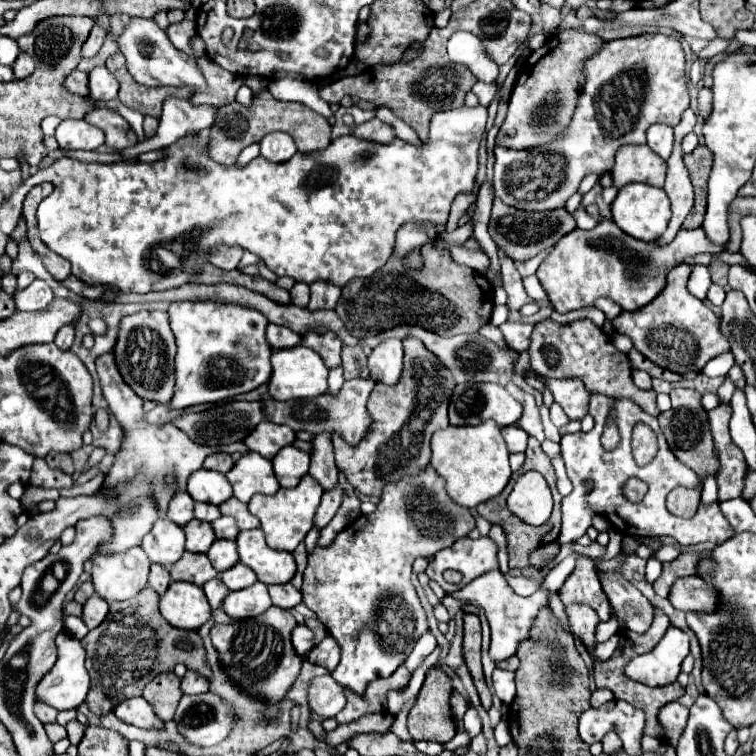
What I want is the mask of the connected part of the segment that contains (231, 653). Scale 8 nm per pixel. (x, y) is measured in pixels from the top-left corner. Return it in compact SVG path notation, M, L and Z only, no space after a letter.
M269 607L267 613L243 619L231 625L215 625L211 629L211 641L219 651L219 659L229 677L239 683L241 689L263 695L271 705L279 703L295 683L301 671L301 657L291 645L291 631L297 627L291 611Z

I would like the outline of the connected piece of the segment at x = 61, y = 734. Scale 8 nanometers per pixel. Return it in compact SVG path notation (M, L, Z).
M49 723L49 725L45 725L45 731L47 731L47 735L49 735L49 739L51 739L53 743L57 743L57 741L61 741L61 739L67 737L65 727L61 727L59 723Z

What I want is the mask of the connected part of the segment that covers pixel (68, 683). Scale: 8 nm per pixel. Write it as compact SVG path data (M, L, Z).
M61 631L57 635L57 663L53 665L51 673L43 677L35 695L39 701L45 701L47 705L63 711L63 709L77 709L85 701L87 693L89 693L89 673L85 669L85 649L79 643L79 639Z

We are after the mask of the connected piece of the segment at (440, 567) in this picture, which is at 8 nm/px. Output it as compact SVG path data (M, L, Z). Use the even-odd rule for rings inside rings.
M481 537L481 539L459 539L455 541L453 547L449 549L443 549L435 555L433 563L427 567L427 575L431 581L437 581L441 585L441 589L445 593L453 593L453 591L459 591L463 589L469 581L477 579L479 575L491 571L491 569L497 569L497 545L487 539L487 537ZM447 569L453 569L453 571L459 571L463 575L461 583L457 585L451 585L443 579L443 571Z

